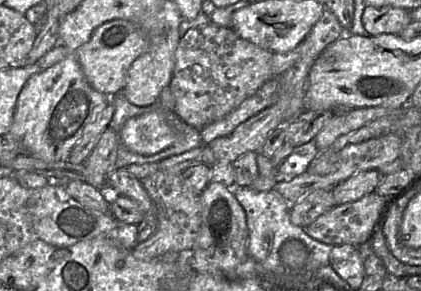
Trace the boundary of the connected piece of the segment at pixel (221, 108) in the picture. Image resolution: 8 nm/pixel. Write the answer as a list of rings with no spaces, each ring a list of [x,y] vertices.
[[[210,23],[190,29],[179,40],[168,85],[174,96],[174,112],[202,130],[226,117],[273,78],[272,65],[273,52],[244,40],[232,28]]]

